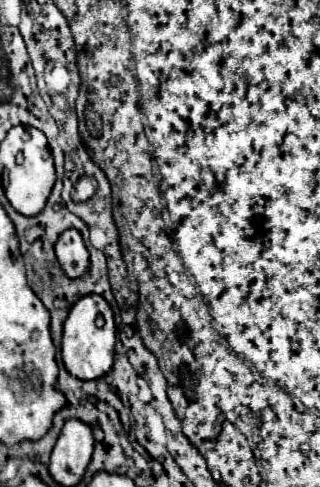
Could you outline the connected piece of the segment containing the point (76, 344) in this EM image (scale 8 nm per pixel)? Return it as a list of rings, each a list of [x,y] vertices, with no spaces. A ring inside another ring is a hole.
[[[98,294],[82,296],[72,308],[64,322],[64,334],[62,334],[62,360],[70,374],[82,380],[96,380],[102,378],[112,368],[114,362],[114,344],[116,344],[116,328],[112,318],[112,308],[108,302]],[[96,316],[104,318],[104,326],[96,326]]]

